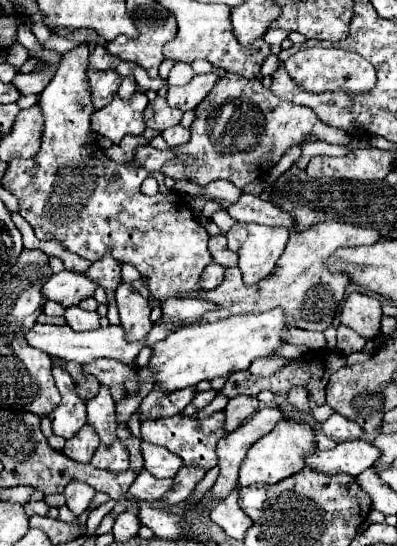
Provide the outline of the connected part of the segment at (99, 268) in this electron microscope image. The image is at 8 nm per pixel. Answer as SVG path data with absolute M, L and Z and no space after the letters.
M109 255L105 259L91 263L91 267L83 275L87 275L97 285L105 287L105 291L117 289L121 285L121 265L115 259L111 259Z

